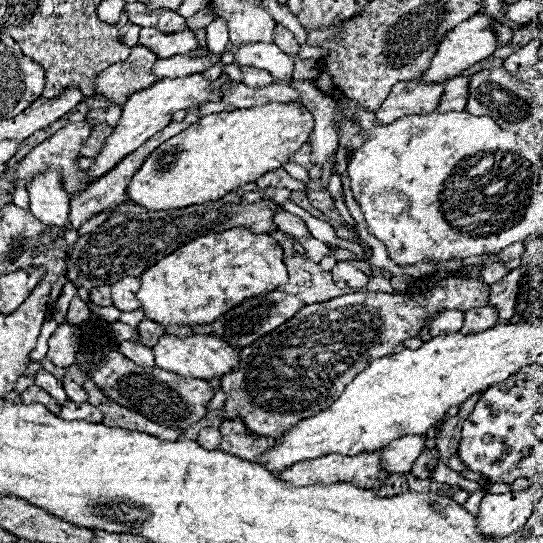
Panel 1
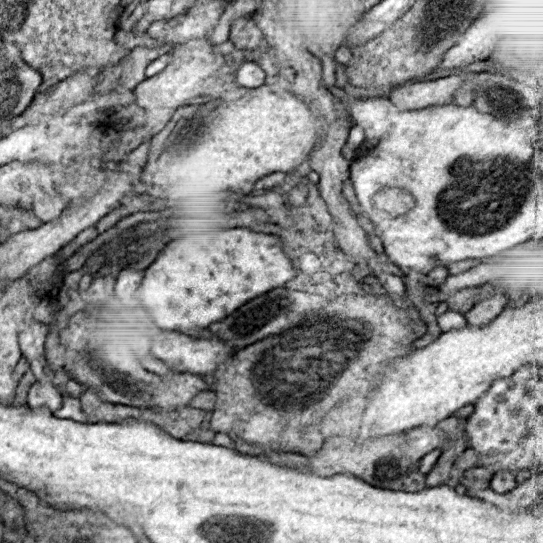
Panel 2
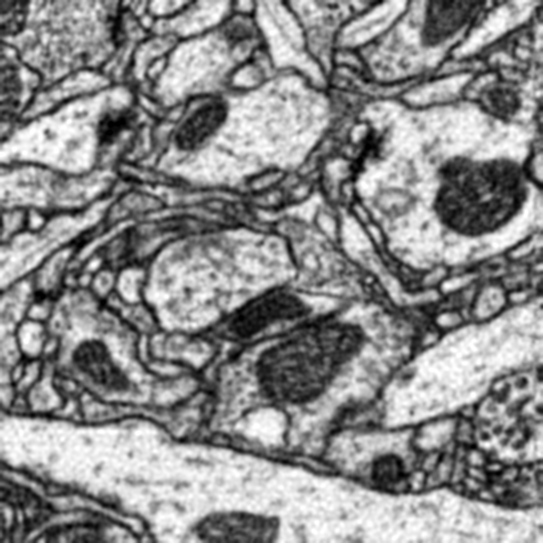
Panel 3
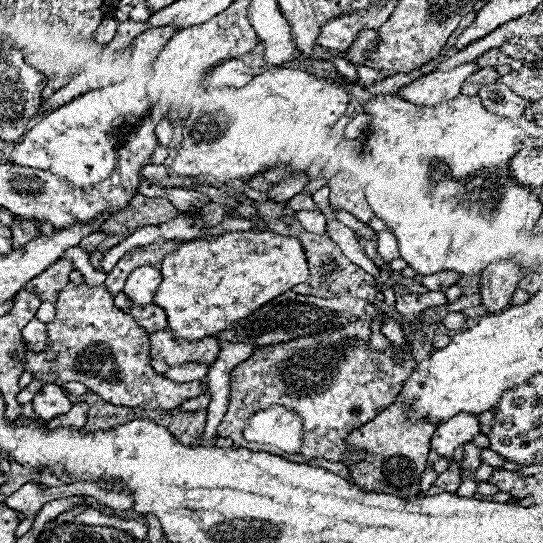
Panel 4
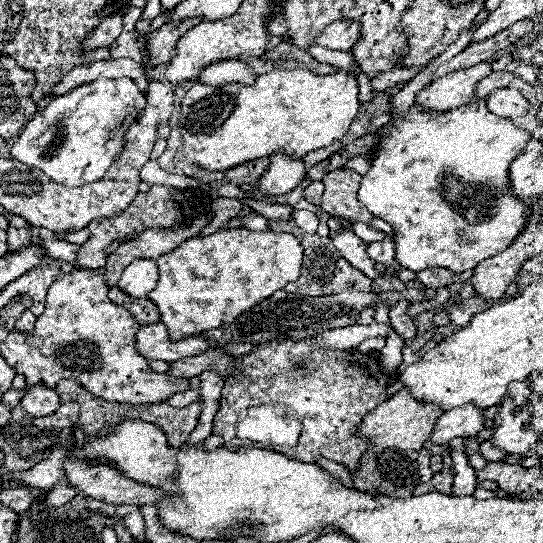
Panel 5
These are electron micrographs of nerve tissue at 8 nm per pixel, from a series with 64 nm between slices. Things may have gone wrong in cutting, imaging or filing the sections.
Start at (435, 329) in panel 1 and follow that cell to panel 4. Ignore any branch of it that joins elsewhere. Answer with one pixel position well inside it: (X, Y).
(453, 321)

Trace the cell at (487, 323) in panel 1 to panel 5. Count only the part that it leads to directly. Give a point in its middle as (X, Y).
(492, 277)

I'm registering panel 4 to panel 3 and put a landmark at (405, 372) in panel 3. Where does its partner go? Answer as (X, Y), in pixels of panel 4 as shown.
(413, 375)

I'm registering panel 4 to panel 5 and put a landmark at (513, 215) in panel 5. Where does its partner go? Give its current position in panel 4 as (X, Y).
(504, 214)

